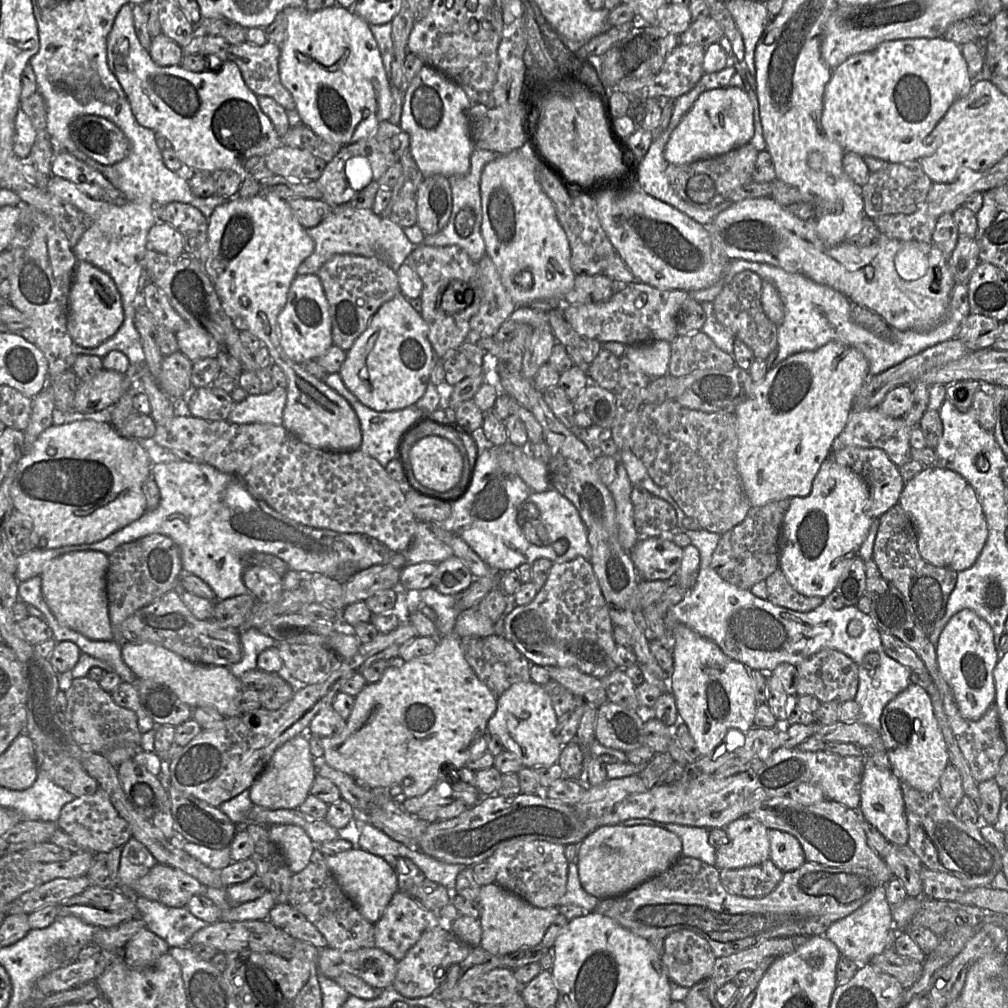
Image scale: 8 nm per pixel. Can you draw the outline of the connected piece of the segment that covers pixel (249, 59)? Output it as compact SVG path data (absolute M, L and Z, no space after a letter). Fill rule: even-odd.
M243 42L230 44L228 60L238 66L245 84L257 96L271 97L285 110L293 110L294 99L280 79L280 53L280 46L270 42L261 46Z

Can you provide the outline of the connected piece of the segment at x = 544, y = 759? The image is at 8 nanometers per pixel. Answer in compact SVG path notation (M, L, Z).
M529 681L513 684L497 697L497 708L487 723L487 732L497 736L505 750L516 755L523 766L535 768L558 763L563 745L556 734L557 725L558 717L549 695L543 686Z

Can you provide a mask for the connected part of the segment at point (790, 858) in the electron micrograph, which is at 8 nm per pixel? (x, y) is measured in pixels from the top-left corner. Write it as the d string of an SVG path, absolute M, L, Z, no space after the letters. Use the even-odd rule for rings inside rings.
M769 829L770 859L784 873L794 871L806 862L803 848L791 834Z

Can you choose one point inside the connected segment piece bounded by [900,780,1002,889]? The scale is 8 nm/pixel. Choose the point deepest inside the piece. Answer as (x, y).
(943, 843)

